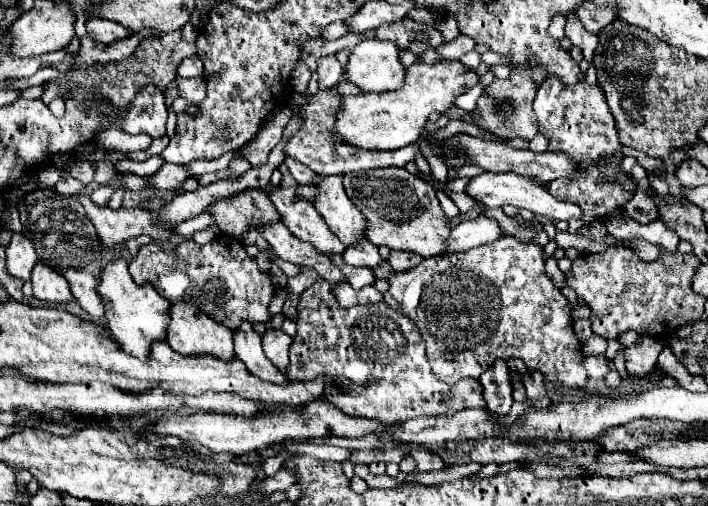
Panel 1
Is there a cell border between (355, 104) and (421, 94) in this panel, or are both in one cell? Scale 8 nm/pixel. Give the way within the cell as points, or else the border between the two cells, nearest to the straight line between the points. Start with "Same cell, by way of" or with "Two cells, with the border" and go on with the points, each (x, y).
Same cell, by way of (422, 95)

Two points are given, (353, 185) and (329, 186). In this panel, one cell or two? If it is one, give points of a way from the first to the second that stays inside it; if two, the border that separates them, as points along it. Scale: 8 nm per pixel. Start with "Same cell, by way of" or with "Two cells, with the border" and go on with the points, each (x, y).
Two cells, with the border (343, 175), (343, 186), (346, 195), (362, 212), (362, 215), (364, 215), (368, 222), (365, 232), (367, 240)

